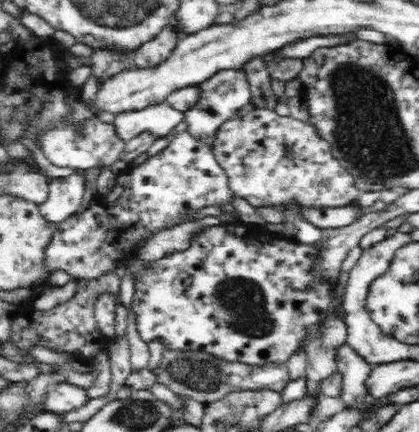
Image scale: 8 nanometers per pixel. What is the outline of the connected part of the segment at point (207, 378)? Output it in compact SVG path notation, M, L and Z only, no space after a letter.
M163 351L163 358L159 367L154 370L159 382L166 385L170 391L176 395L187 396L202 405L220 401L232 390L270 390L273 392L283 391L283 386L289 381L286 364L268 364L263 366L253 366L240 362L229 362L220 358L215 358L203 351Z

